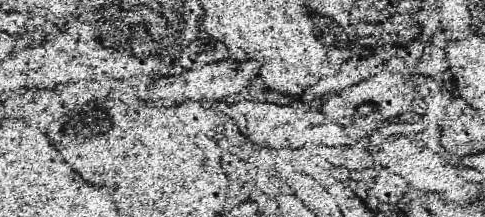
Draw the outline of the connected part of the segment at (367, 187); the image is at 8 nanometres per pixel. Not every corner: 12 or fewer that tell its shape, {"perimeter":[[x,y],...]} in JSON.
{"perimeter":[[365,168],[349,186],[365,198],[373,190],[377,168]]}

